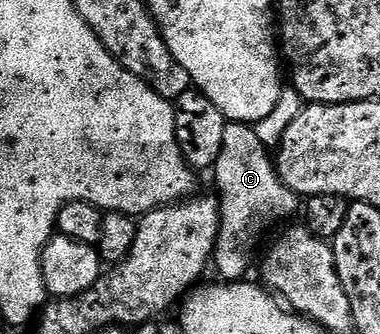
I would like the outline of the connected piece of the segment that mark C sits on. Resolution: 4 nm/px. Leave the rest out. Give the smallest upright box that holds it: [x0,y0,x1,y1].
[213,122,301,282]

